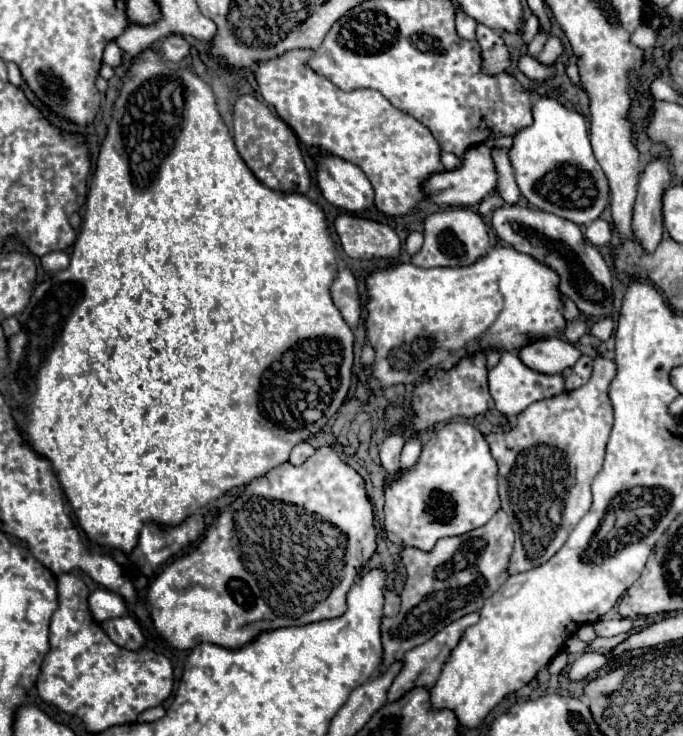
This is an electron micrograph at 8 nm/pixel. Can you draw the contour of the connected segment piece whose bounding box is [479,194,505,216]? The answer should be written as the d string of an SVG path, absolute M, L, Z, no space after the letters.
M491 194L491 196L487 196L487 198L479 204L479 214L487 216L489 212L493 212L497 206L503 206L503 204L505 204L505 202L501 200L499 194Z

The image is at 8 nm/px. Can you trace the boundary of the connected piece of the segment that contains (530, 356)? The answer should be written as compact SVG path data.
M559 336L537 340L521 350L523 364L541 374L563 374L563 370L573 368L579 358L581 352Z

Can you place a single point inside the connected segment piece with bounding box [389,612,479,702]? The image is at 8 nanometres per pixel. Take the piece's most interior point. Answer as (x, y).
(423, 664)

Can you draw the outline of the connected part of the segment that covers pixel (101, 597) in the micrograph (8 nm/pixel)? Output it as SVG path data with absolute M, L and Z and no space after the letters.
M97 588L89 594L89 612L93 612L93 618L97 622L127 616L127 604L119 594L113 594L111 590Z

